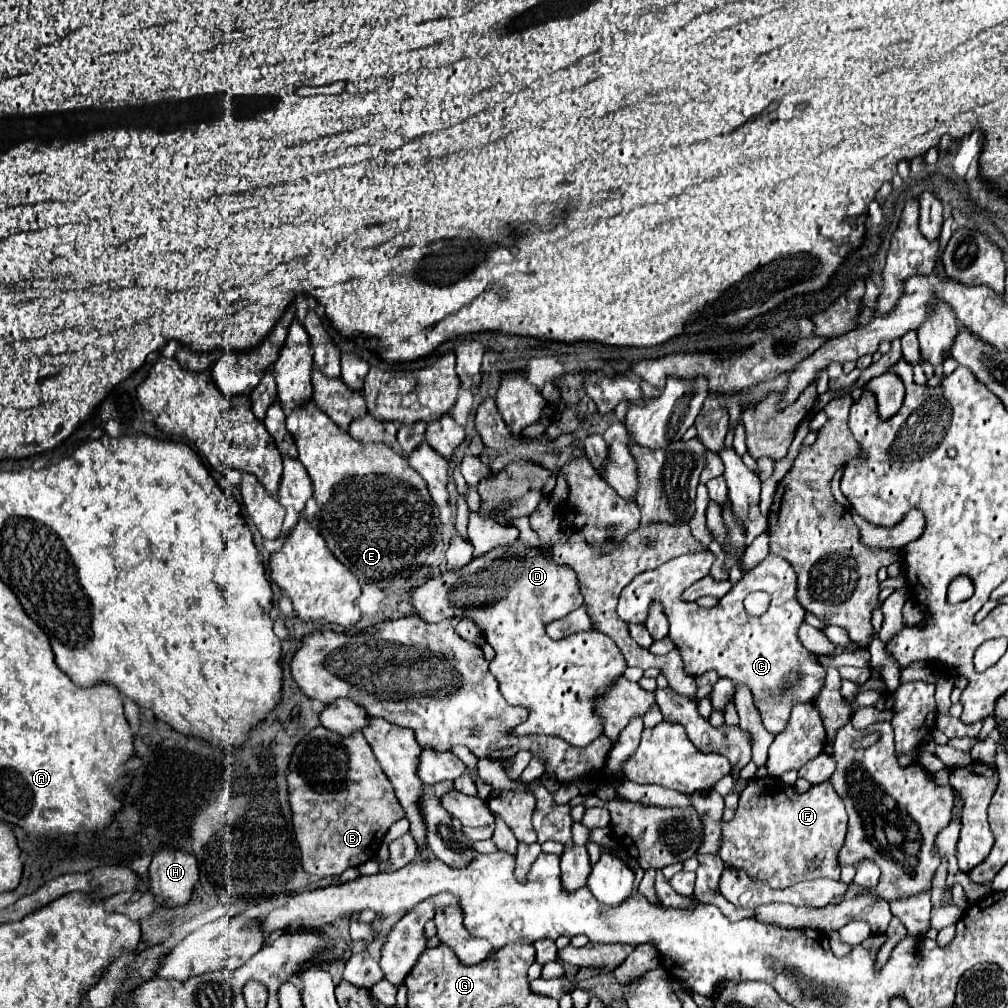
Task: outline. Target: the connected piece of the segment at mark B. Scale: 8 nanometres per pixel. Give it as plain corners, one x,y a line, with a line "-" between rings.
314,727
294,749
288,765
288,801
292,809
294,837
300,845
302,867
310,875
332,877
340,875
348,867
358,867
370,861
388,831
388,827
404,817
404,809
398,803
388,777
382,773
380,765
374,761
366,739
360,731
344,737
340,733
330,733
326,727

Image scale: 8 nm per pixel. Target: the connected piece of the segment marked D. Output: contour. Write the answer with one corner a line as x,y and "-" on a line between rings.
496,547
496,549
492,549
492,551
488,551
488,553
480,555
480,557
474,557
474,559
472,559
468,565
464,565
464,567
450,569
450,571
446,571
446,573
438,573
438,571
434,569
428,577
424,577
424,581
422,581
418,587
412,587
412,589
410,589
410,595
408,595
408,597
410,597
410,605
416,609
416,615
418,615
420,619
428,621
428,623
438,623
438,621
442,621
442,619
452,619
452,617
458,617
458,619
464,619
464,617
466,617
466,619
472,619
472,621
476,623
476,627
480,629
480,633
484,635
484,639
492,645
492,649
494,649
494,653
496,653
496,657
494,657
492,663
490,663
490,673
496,677
504,699
506,699
510,705
524,705
524,707
530,709
530,717
528,717
522,725
518,725
518,727
514,729
518,737
520,737
520,735
554,735
554,737
560,737
560,739
568,741
570,745
578,745
578,747
580,747
580,745
588,745
590,741
594,741
594,739
602,733
602,721
598,721
598,717
594,717
594,707
592,707
594,693
606,691
606,689
612,685
612,681
614,681
618,675
624,673
626,663
622,661
622,653
620,653
620,649
614,645
614,641
612,641
610,637
606,637
606,635
594,631
594,629
590,629
590,631
578,631
578,633
572,633
572,635
568,635
568,637
564,637
564,639
558,639
558,641
554,641
554,639
550,639
550,637
546,635
546,629
544,629
546,623
556,621
556,619
562,619
564,615
572,613
574,609
578,609
578,607
582,605
582,595
580,595
580,585
578,585
576,573
574,573
568,565
556,563
554,557
552,557
552,549
546,549
546,547
528,549
528,547
524,547
524,553
522,553
522,555
508,555
508,547

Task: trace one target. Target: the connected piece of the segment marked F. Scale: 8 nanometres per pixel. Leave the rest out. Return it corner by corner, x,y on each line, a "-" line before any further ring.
776,777
752,779
748,787
740,793
740,805
736,809
734,819
722,820
720,823
722,841
720,841
718,855
726,865
744,869
750,879
764,881
772,889
784,889
800,881
818,879
818,877
840,879
838,851
846,835
846,823
848,817
842,799
836,795
836,791
828,781
820,785
812,785
806,793
796,793
794,787
782,783
782,779

